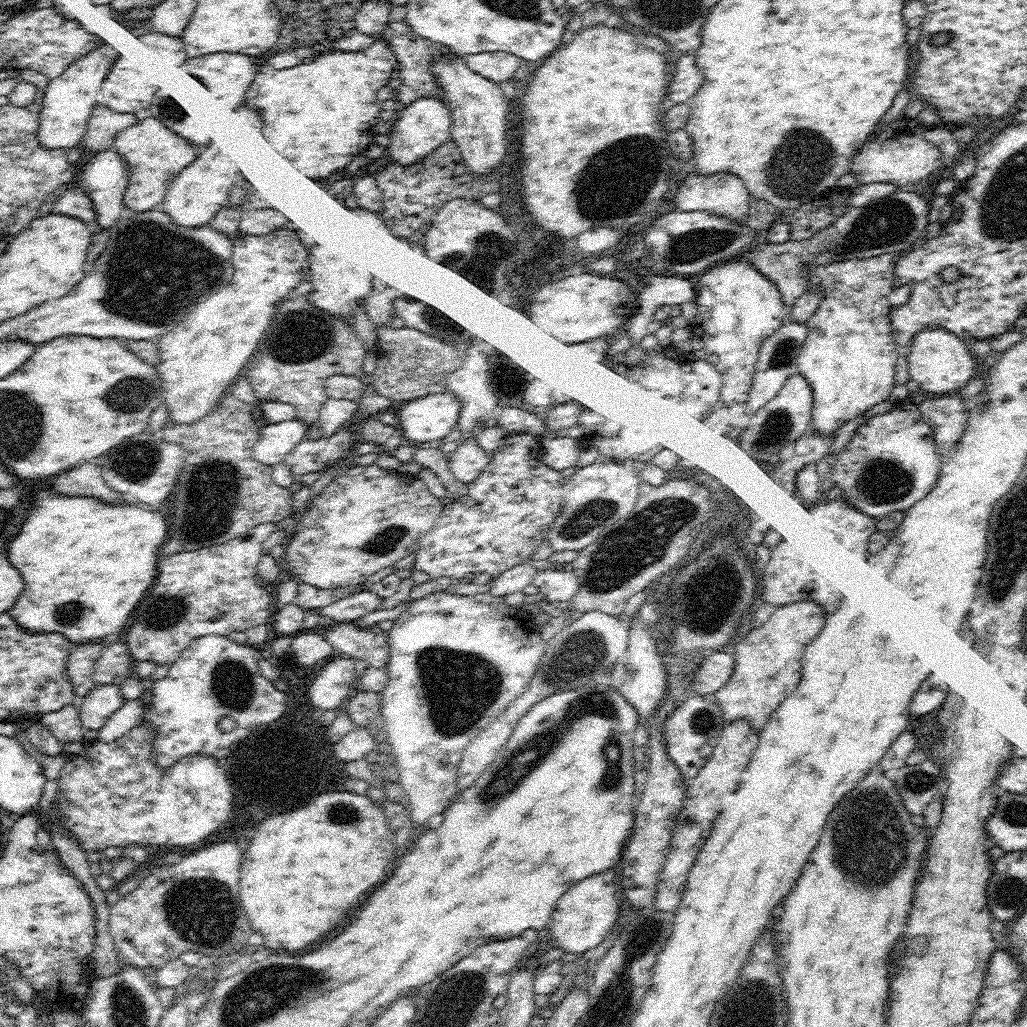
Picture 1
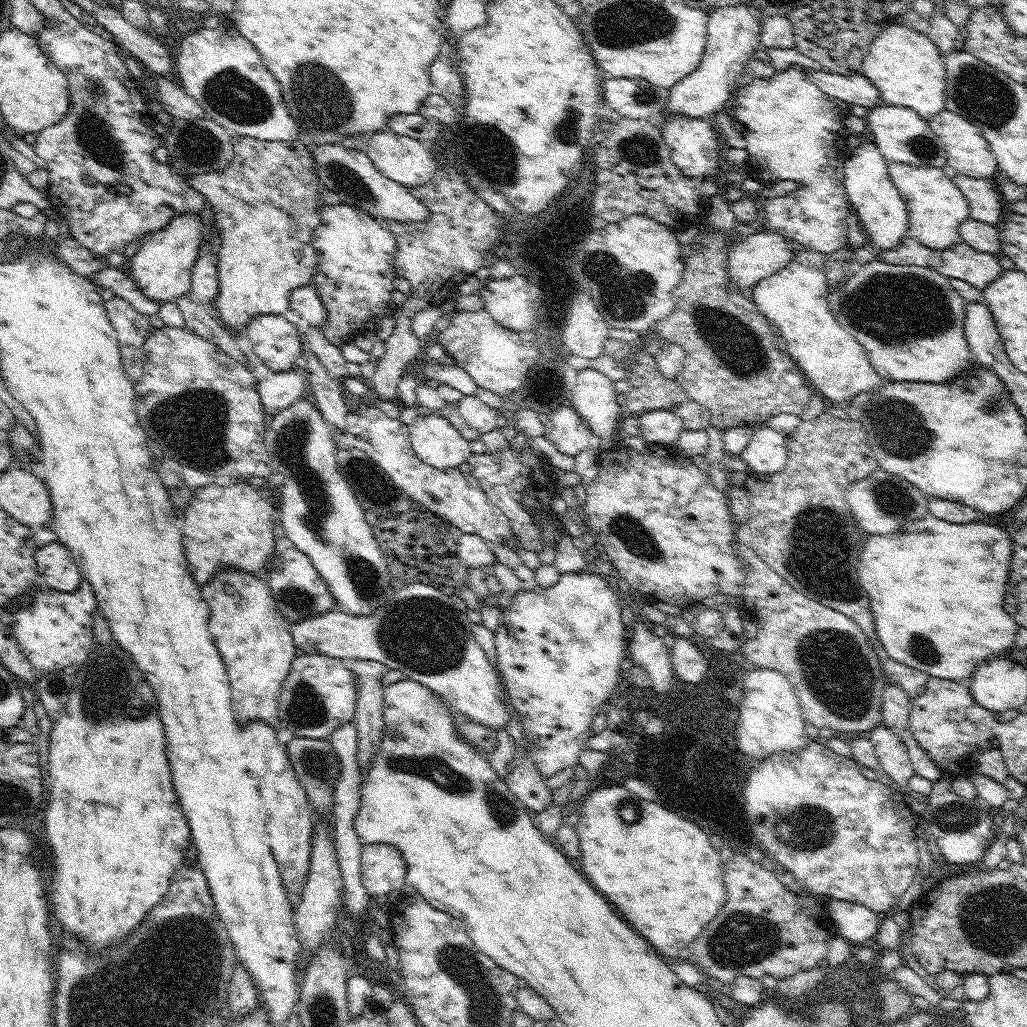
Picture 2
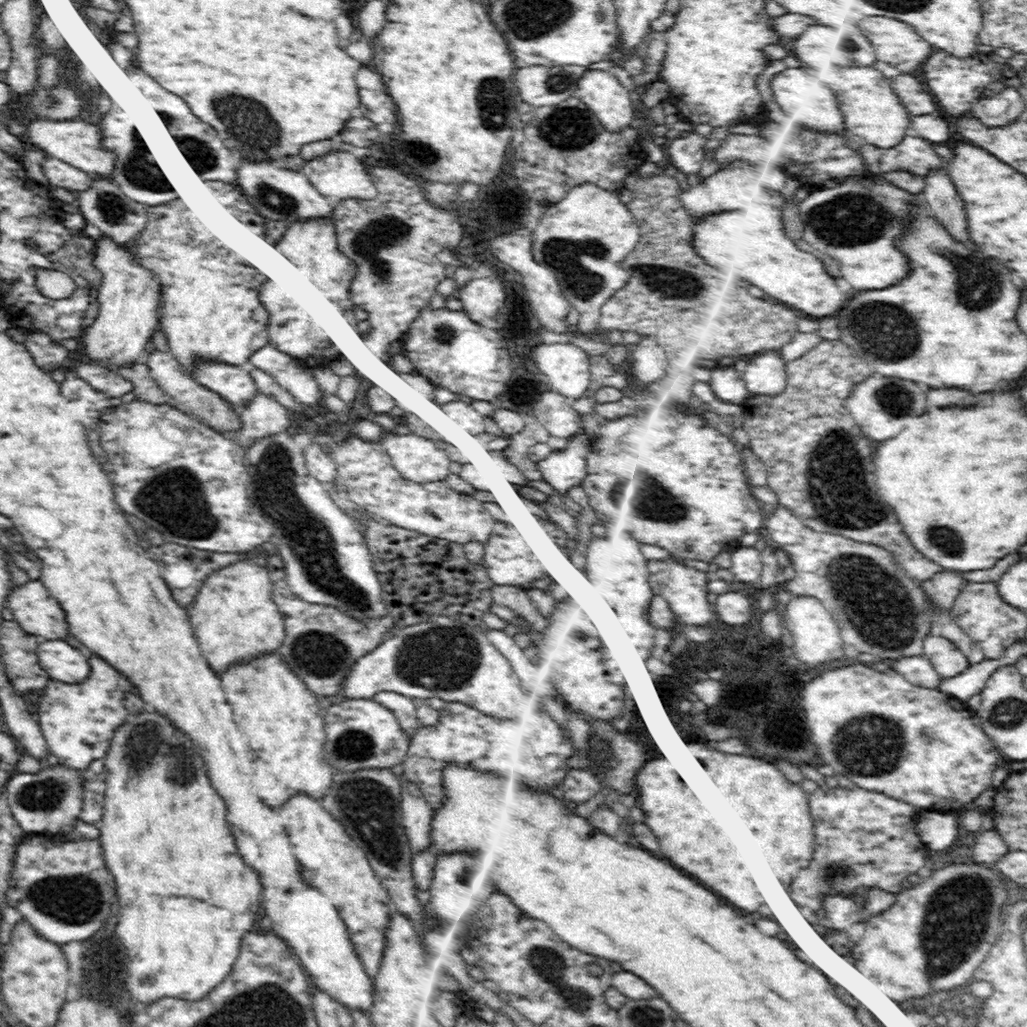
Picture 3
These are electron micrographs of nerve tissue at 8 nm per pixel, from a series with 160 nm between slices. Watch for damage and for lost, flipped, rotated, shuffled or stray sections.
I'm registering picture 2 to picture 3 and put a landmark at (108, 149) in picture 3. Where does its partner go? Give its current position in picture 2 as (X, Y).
(201, 66)

